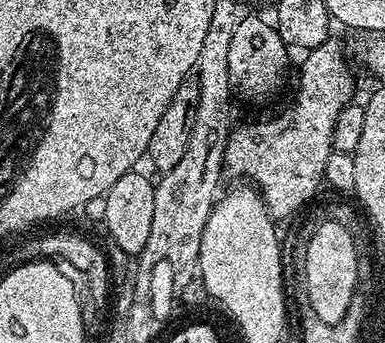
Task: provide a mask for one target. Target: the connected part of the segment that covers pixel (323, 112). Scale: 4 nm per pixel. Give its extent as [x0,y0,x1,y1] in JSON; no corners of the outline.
[225,39,356,221]

